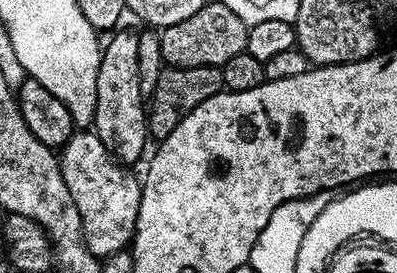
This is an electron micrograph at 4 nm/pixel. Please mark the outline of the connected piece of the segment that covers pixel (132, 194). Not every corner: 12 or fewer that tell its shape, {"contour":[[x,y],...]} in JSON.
{"contour":[[90,129],[60,149],[64,185],[99,257],[131,246],[139,176]]}

